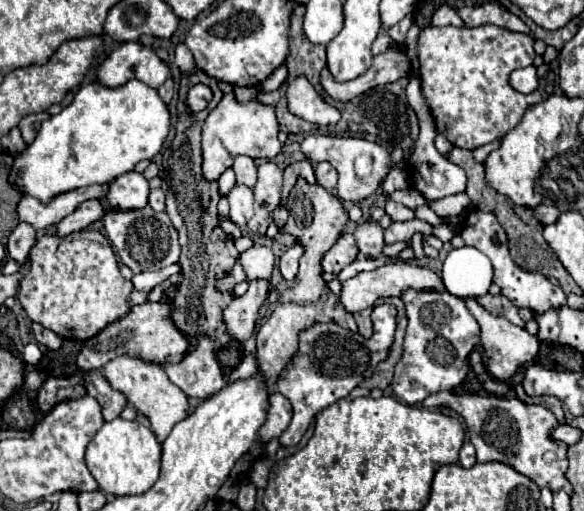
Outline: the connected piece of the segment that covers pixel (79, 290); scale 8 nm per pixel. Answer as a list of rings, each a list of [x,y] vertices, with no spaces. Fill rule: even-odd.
[[[81,230],[75,234],[63,236],[63,238],[45,234],[41,240],[35,242],[35,246],[29,254],[29,260],[31,260],[31,270],[21,280],[17,298],[33,322],[39,322],[41,326],[53,330],[61,338],[89,340],[89,338],[93,338],[93,334],[101,332],[109,322],[129,314],[127,296],[131,294],[133,286],[129,280],[125,280],[119,274],[119,266],[117,266],[117,258],[113,254],[113,248],[109,246],[107,238],[101,236],[99,232]]]

